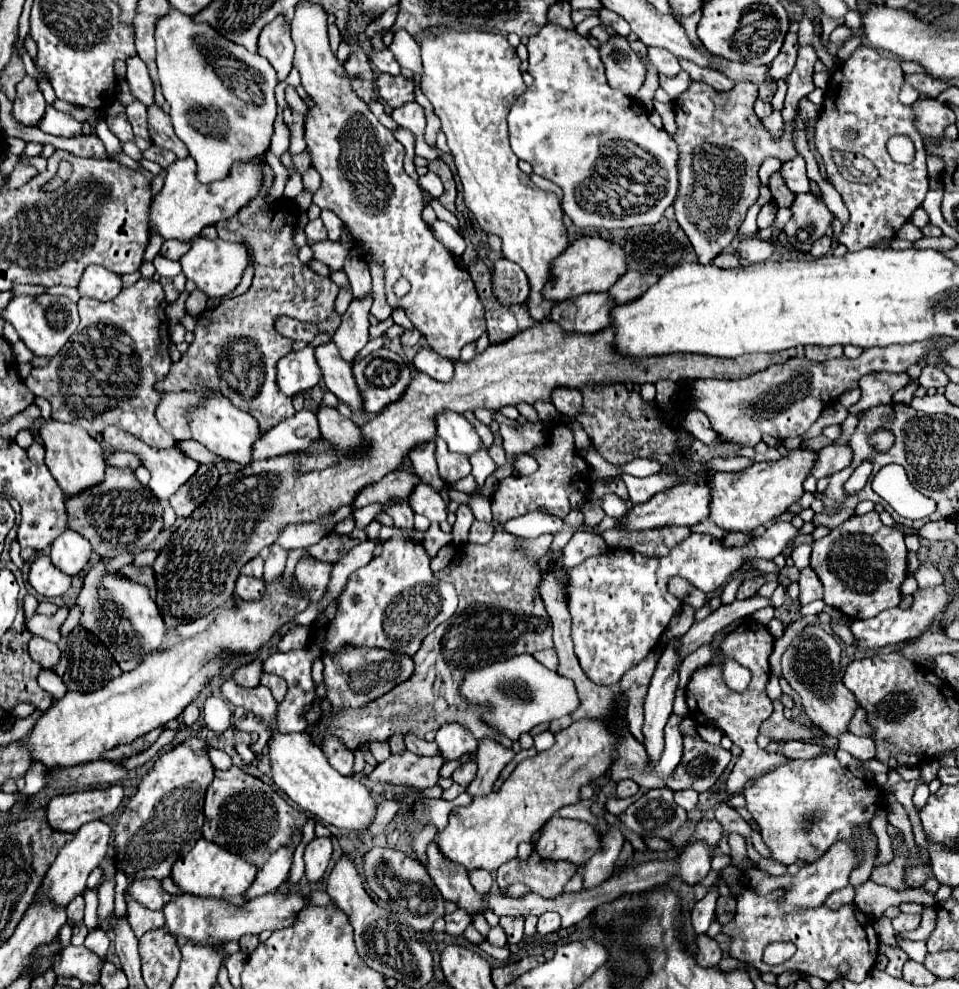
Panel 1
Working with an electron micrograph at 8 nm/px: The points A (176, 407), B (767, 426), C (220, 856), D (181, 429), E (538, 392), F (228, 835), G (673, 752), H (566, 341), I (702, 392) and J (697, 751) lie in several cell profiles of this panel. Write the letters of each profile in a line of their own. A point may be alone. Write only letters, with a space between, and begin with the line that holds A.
A D
B I
C
E H
F
G
J

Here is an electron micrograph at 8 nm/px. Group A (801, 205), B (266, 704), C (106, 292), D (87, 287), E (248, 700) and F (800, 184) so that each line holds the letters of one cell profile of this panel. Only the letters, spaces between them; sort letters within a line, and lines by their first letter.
A
B E
C D
F

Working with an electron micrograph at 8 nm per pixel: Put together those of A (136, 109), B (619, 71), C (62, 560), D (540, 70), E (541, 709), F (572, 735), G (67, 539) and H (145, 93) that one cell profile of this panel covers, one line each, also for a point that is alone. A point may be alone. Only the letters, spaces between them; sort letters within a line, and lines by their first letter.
A
B
C G
D
E
F
H

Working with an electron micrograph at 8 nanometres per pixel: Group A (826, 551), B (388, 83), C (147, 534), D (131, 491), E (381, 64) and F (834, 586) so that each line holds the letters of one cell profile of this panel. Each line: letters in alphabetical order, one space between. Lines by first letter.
A F
B
C D
E

